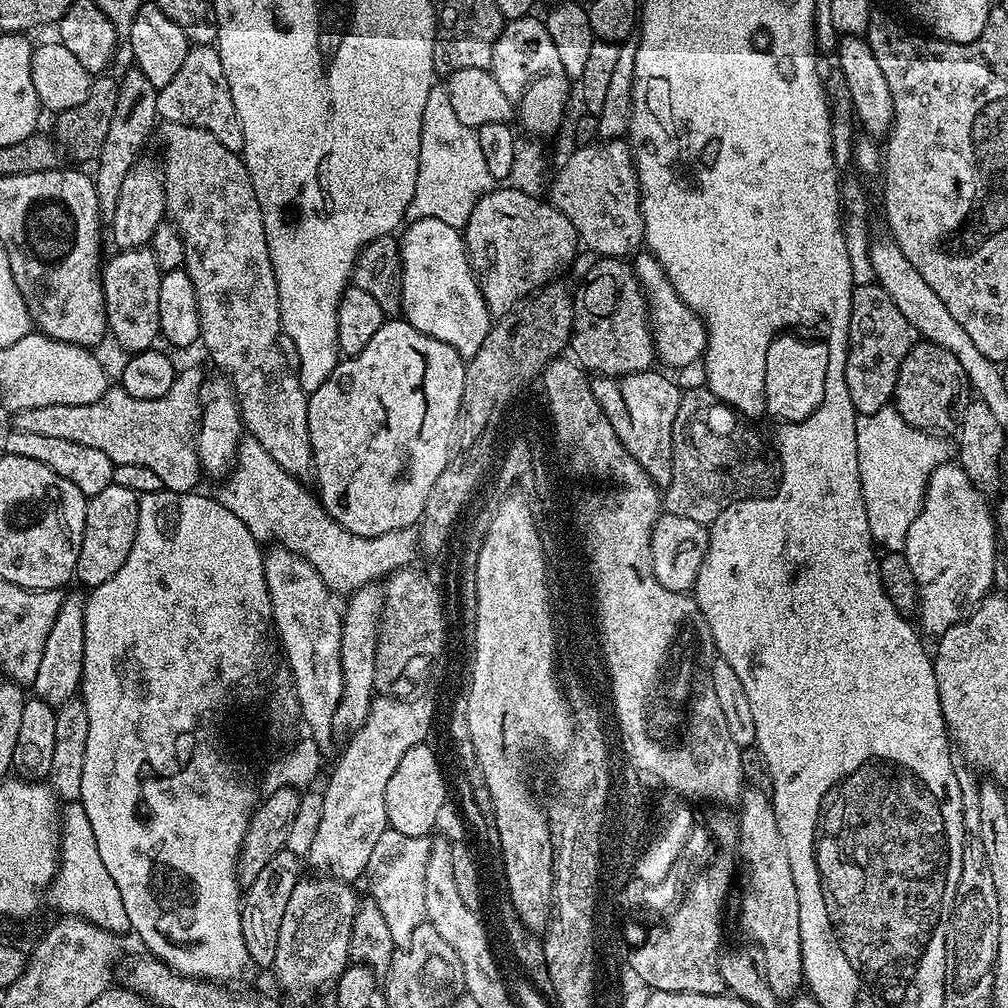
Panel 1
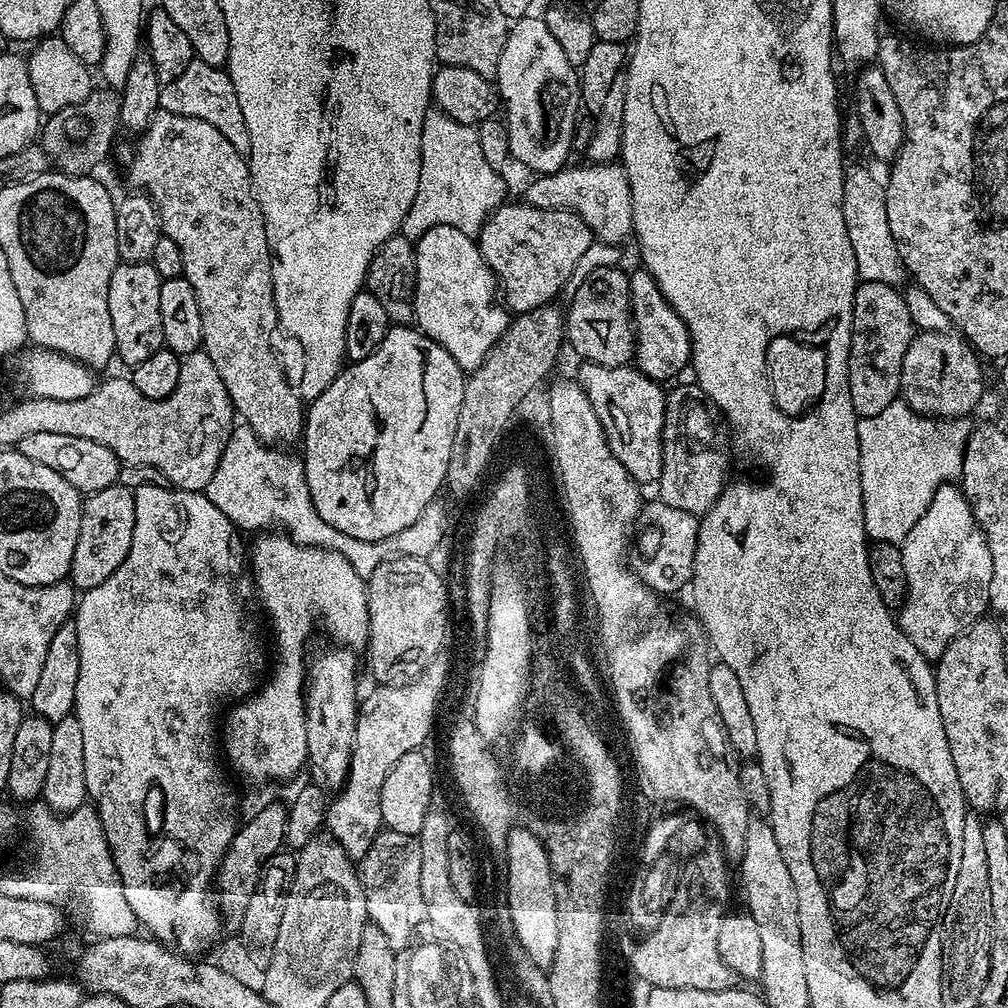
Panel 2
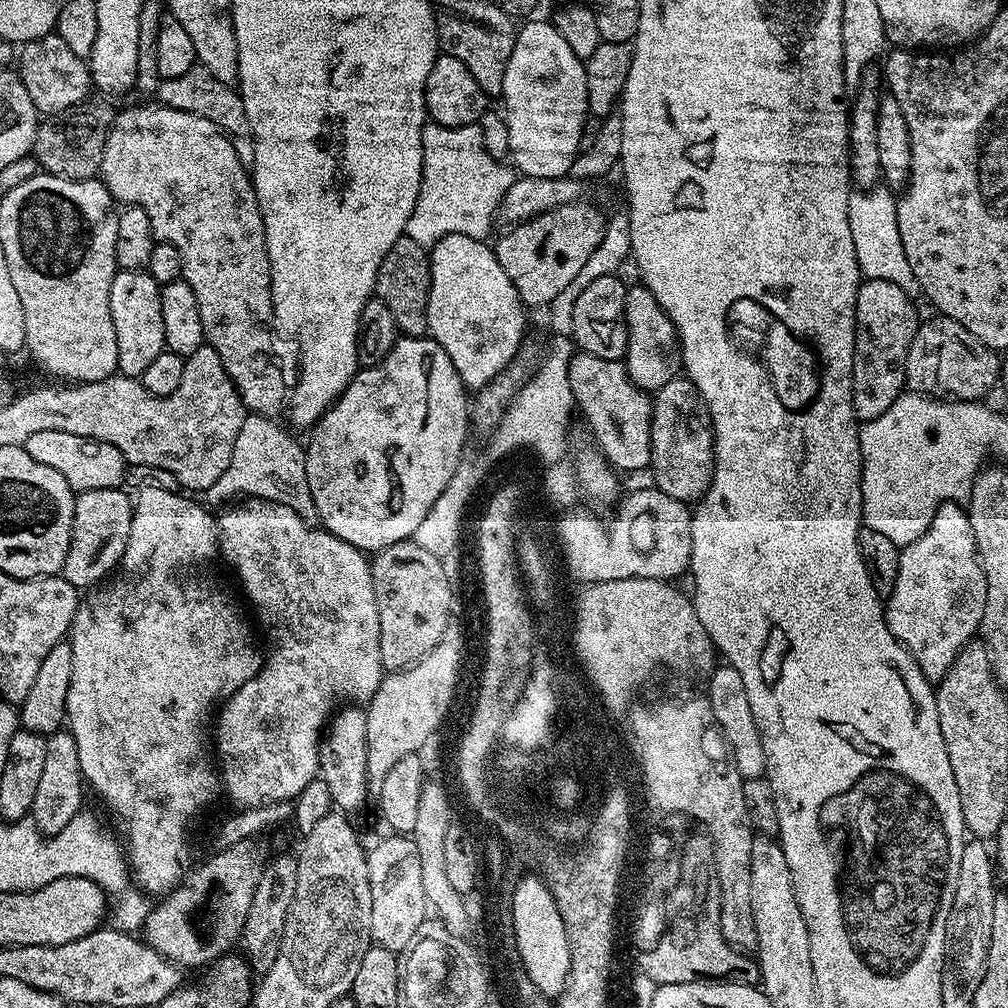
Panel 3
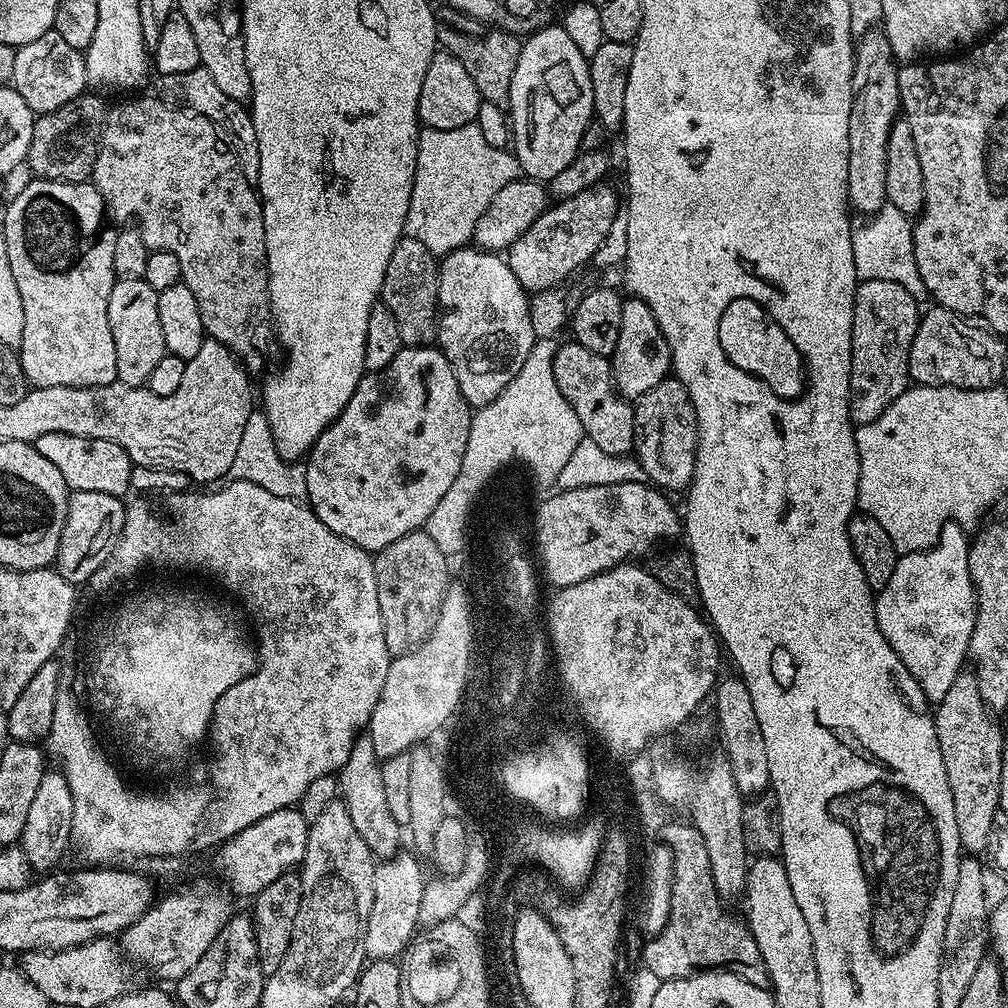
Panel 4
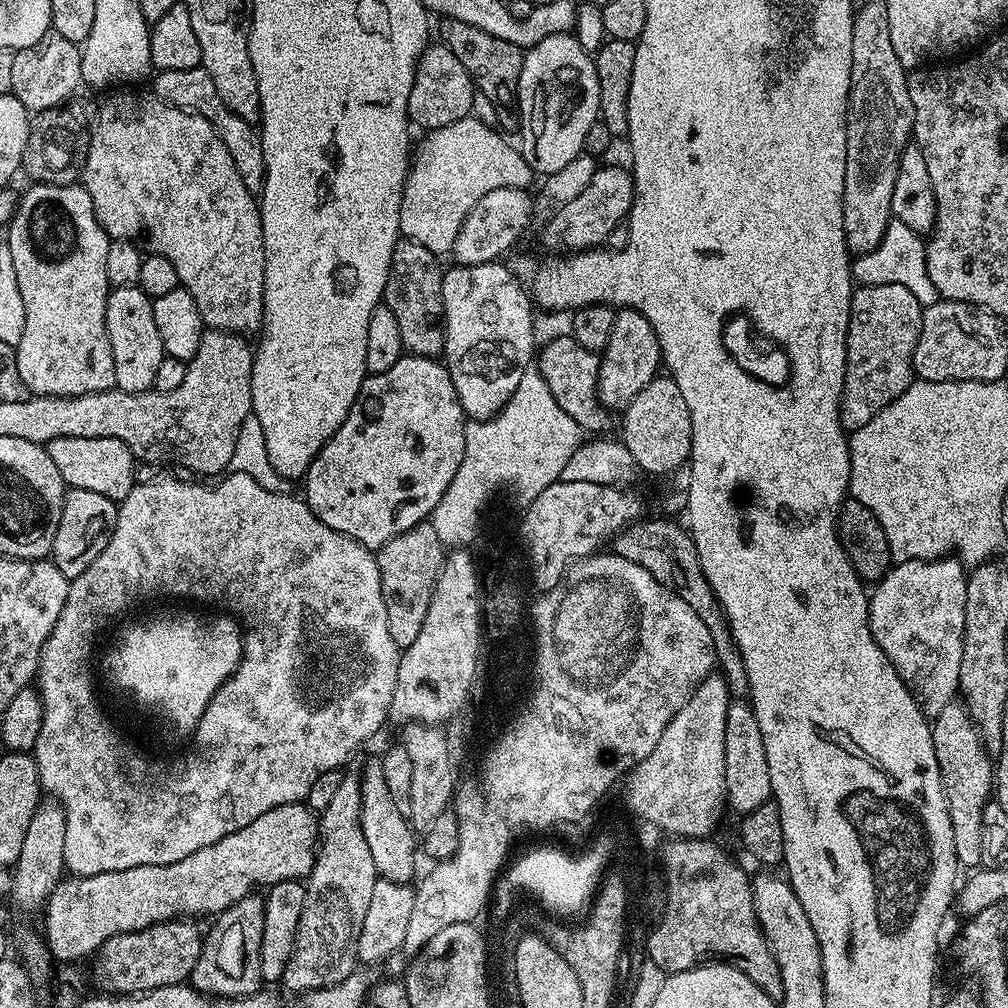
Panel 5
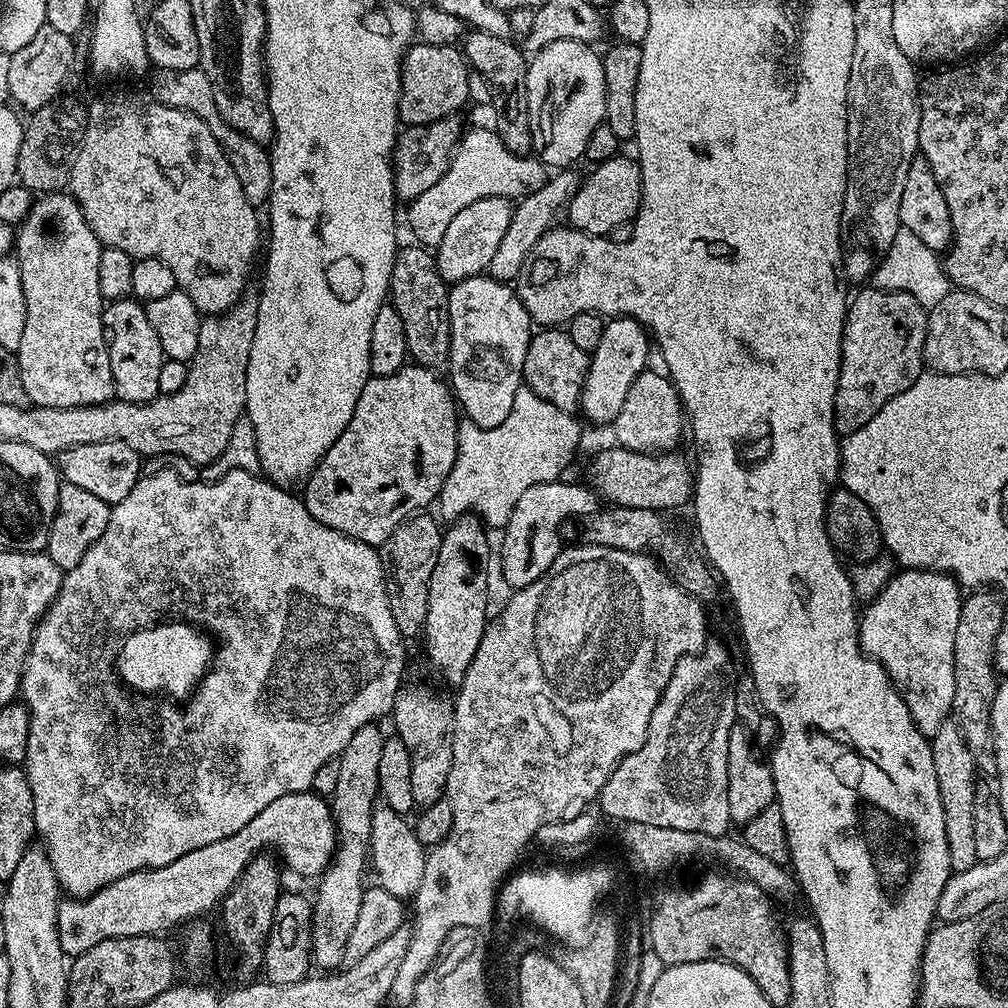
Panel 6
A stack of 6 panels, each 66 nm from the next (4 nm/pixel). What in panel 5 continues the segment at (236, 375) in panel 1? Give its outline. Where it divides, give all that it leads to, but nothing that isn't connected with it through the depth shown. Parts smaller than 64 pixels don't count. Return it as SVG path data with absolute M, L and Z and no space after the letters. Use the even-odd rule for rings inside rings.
M136 90L121 91L124 92L121 96L112 96L100 109L97 107L94 112L94 123L90 128L92 137L88 143L82 186L90 194L90 202L94 202L94 214L102 230L111 239L139 242L149 253L170 258L174 270L178 270L180 287L186 289L194 298L198 314L202 314L202 322L209 329L241 334L259 333L264 322L264 235L257 197L250 190L246 190L246 182L242 182L242 174L234 166L230 150L226 150L226 146L220 141L220 135L212 129L209 120L196 112L185 112L182 108L165 104L154 94L139 96L132 91Z

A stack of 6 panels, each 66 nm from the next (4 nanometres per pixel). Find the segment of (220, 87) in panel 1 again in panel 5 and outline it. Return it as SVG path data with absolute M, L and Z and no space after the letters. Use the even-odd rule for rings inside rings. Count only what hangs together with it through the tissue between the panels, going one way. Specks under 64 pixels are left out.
M203 66L190 70L166 70L155 73L151 91L165 104L182 108L185 112L196 112L212 124L212 129L220 135L220 141L230 150L230 158L234 158L234 166L242 174L242 182L246 182L246 190L259 194L264 190L264 155L259 131L254 127L253 121L238 118L218 98L218 90L214 90L214 82Z

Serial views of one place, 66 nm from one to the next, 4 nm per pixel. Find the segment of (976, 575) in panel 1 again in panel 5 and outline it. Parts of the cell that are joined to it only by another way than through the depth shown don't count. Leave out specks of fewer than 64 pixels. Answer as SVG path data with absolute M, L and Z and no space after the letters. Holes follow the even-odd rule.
M941 558L939 560L902 560L893 563L888 572L875 585L876 589L871 589L870 599L868 601L868 625L874 634L874 642L890 658L894 670L904 679L904 684L911 690L912 696L920 704L924 715L934 718L942 714L943 708L953 703L957 699L960 691L960 671L962 670L962 638L964 637L964 627L966 626L966 586L968 585L968 572L965 565L956 558Z

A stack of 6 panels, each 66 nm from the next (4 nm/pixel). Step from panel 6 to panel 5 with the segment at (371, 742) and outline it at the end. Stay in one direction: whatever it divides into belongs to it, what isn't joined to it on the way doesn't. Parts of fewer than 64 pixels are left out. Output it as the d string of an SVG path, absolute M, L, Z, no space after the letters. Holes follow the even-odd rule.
M345 774L342 782L338 782L338 790L326 810L318 816L318 843L316 845L316 861L306 877L304 889L304 905L302 918L296 931L296 945L290 954L290 962L284 971L282 988L291 994L313 992L326 986L334 986L342 982L351 972L358 968L358 934L362 934L362 922L366 922L366 909L370 906L370 898L378 879L374 866L374 858L370 858L370 846L366 846L366 834L362 834L360 825L360 793L359 775Z

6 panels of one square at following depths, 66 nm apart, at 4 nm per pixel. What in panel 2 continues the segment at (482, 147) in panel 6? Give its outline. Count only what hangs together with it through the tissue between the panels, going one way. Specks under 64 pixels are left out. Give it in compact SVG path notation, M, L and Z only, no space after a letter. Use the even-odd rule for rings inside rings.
M429 107L422 122L422 150L418 194L402 222L400 232L415 242L434 226L454 226L462 234L476 238L494 209L505 203L508 188L501 173L486 162L479 146L479 134L471 124L454 122L443 110Z

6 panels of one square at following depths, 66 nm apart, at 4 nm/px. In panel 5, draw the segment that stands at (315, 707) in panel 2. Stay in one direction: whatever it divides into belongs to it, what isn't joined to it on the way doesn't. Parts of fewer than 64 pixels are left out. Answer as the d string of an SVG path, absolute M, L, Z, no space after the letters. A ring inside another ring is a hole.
M373 758L365 766L364 772L359 773L359 777L360 793L362 794L360 825L362 826L362 834L366 834L366 846L370 846L370 858L374 858L374 866L383 879L393 880L399 884L408 884L411 881L411 876L417 875L417 833L407 815L398 810L394 798L390 798L390 789L386 787L386 778L382 774L379 759Z

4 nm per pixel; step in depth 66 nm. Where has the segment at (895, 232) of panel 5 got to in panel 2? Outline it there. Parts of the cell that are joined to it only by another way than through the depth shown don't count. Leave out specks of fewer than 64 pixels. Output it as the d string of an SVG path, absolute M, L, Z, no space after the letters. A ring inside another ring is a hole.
M849 165L844 171L842 208L847 237L854 249L857 277L862 282L886 282L892 287L903 285L906 269L887 221L884 184L878 182L868 169Z

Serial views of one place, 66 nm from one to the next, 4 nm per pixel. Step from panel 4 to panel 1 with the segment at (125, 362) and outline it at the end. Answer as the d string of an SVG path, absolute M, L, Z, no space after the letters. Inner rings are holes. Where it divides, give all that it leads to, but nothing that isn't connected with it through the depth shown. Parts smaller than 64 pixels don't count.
M151 247L126 248L115 254L117 256L112 256L109 260L107 257L100 277L104 287L104 309L108 319L108 332L116 339L118 347L125 348L125 353L144 352L161 339L160 319L158 318L158 286L162 273L158 262L154 262Z

